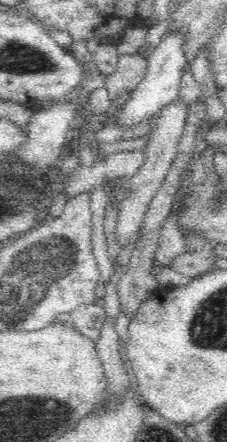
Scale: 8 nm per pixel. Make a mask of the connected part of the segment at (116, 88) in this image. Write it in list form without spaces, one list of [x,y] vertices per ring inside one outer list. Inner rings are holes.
[[[138,52],[119,56],[117,68],[106,77],[105,86],[109,96],[116,100],[121,94],[135,90],[145,78],[147,68],[147,57]]]

